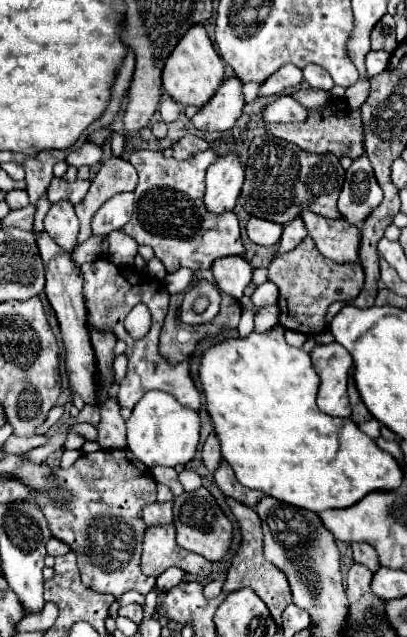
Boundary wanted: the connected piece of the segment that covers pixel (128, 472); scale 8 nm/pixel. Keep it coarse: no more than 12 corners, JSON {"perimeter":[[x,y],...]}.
{"perimeter":[[129,449],[55,473],[65,509],[33,503],[99,593],[147,595],[141,509],[151,471]]}

